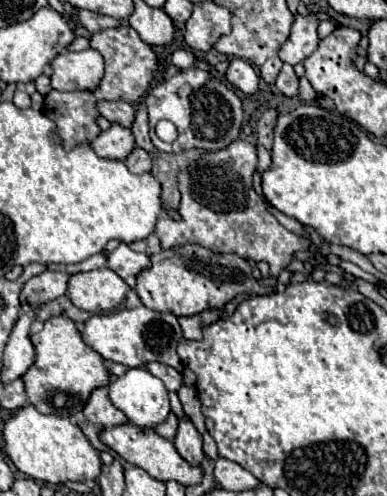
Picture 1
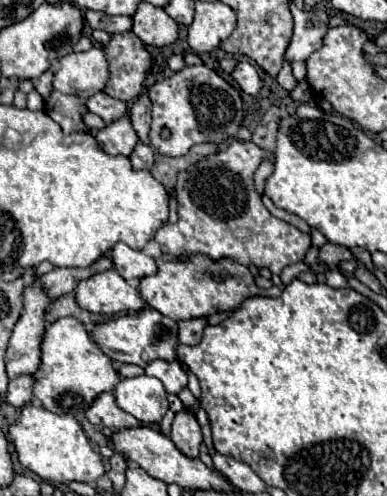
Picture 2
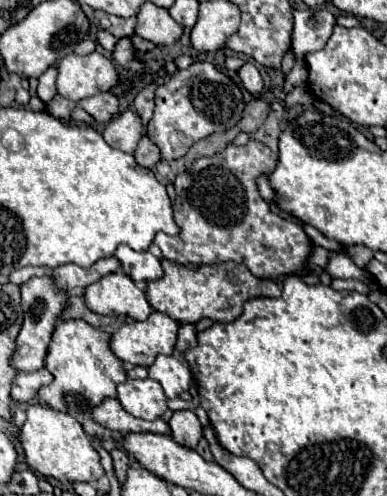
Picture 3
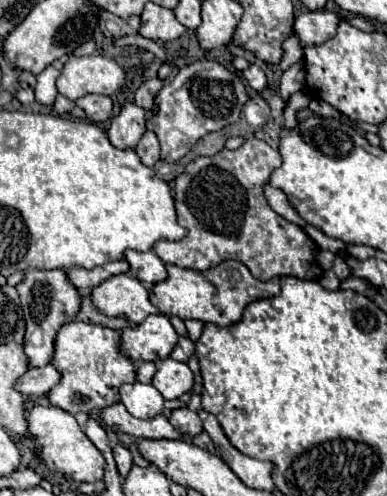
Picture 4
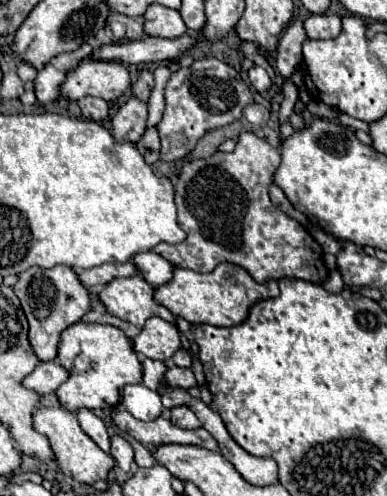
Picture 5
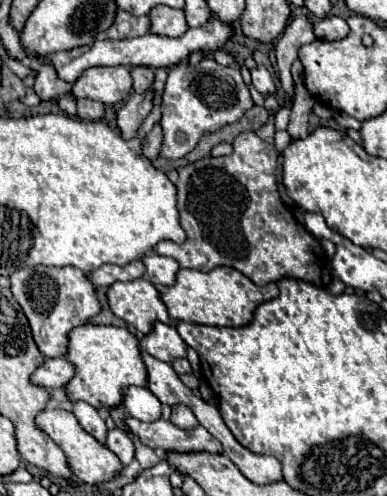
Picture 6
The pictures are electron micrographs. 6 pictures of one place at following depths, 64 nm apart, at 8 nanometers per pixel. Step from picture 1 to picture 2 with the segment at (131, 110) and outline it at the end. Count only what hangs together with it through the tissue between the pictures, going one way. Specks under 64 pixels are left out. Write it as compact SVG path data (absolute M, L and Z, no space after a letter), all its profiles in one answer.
M98 92L94 94L90 100L88 100L88 110L98 114L106 124L110 122L116 122L120 120L120 116L126 116L128 114L128 108L122 100L116 100L116 98L110 98L106 96L104 92Z

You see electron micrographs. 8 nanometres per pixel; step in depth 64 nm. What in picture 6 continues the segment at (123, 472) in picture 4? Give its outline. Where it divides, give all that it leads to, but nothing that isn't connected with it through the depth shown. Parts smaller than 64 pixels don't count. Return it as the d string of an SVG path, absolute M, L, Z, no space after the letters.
M110 430L108 432L108 440L106 440L106 446L120 458L122 466L128 466L132 460L134 460L134 444L132 440L128 438L126 432L122 430Z

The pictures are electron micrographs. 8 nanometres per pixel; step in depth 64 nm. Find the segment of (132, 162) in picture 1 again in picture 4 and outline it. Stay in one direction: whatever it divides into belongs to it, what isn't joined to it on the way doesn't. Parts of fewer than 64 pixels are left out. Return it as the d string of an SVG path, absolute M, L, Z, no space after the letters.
M146 132L142 136L142 140L136 146L136 154L150 168L160 160L160 144L158 144L158 138L156 138L154 132Z

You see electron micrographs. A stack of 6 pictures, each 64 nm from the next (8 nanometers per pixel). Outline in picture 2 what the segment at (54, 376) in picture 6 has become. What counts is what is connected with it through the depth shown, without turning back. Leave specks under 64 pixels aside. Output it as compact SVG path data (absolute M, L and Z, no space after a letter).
M18 376L8 382L6 390L6 402L10 406L20 408L22 404L28 404L32 400L32 376Z

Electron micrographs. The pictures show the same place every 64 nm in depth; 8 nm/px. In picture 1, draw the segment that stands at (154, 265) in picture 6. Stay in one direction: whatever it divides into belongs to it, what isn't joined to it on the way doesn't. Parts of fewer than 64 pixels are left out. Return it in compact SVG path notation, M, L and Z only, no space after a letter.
M120 244L112 254L108 254L106 266L110 270L114 270L118 276L126 278L126 276L136 276L140 270L148 268L150 258L148 258L148 254L134 252L126 244Z

